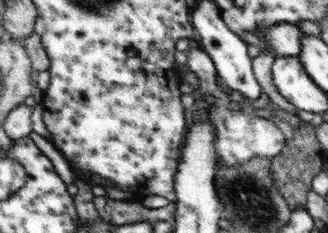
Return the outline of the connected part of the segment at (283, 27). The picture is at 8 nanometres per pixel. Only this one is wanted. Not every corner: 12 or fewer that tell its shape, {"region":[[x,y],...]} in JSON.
{"region":[[297,25],[272,26],[261,34],[276,57],[299,56],[304,33]]}

